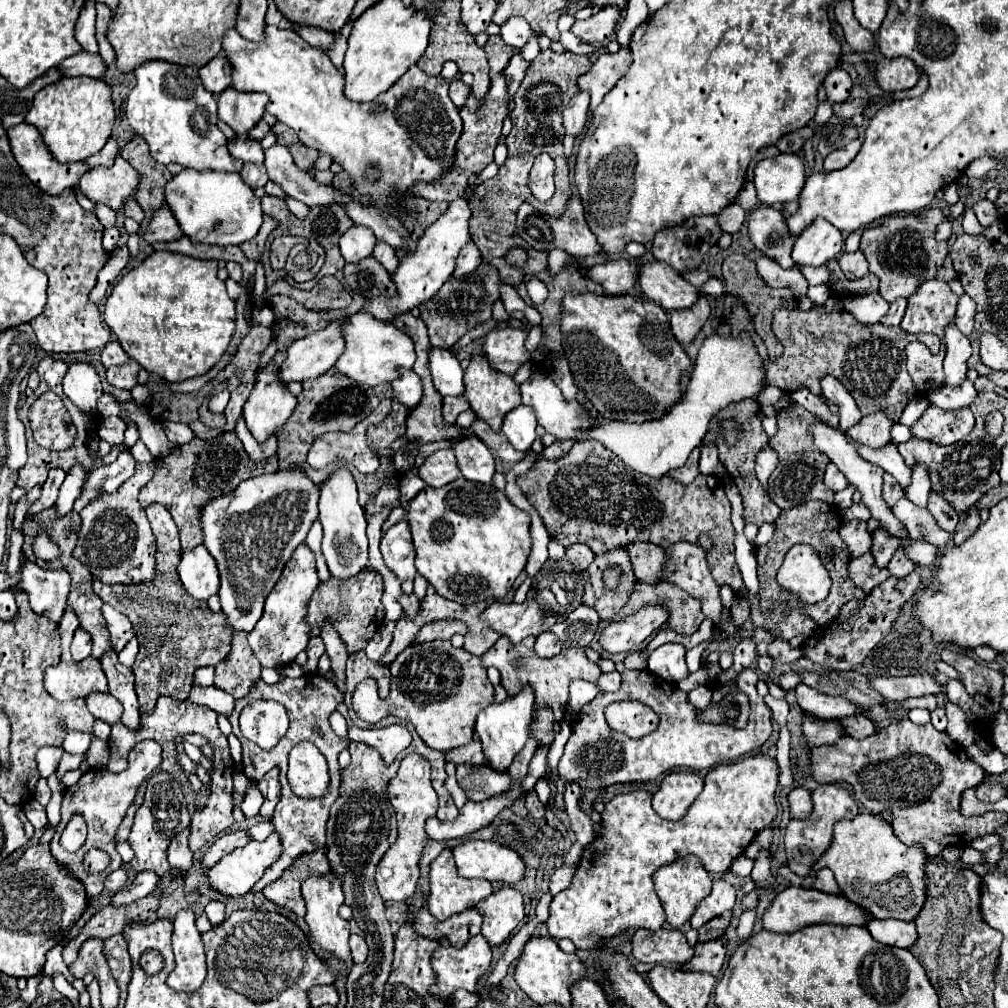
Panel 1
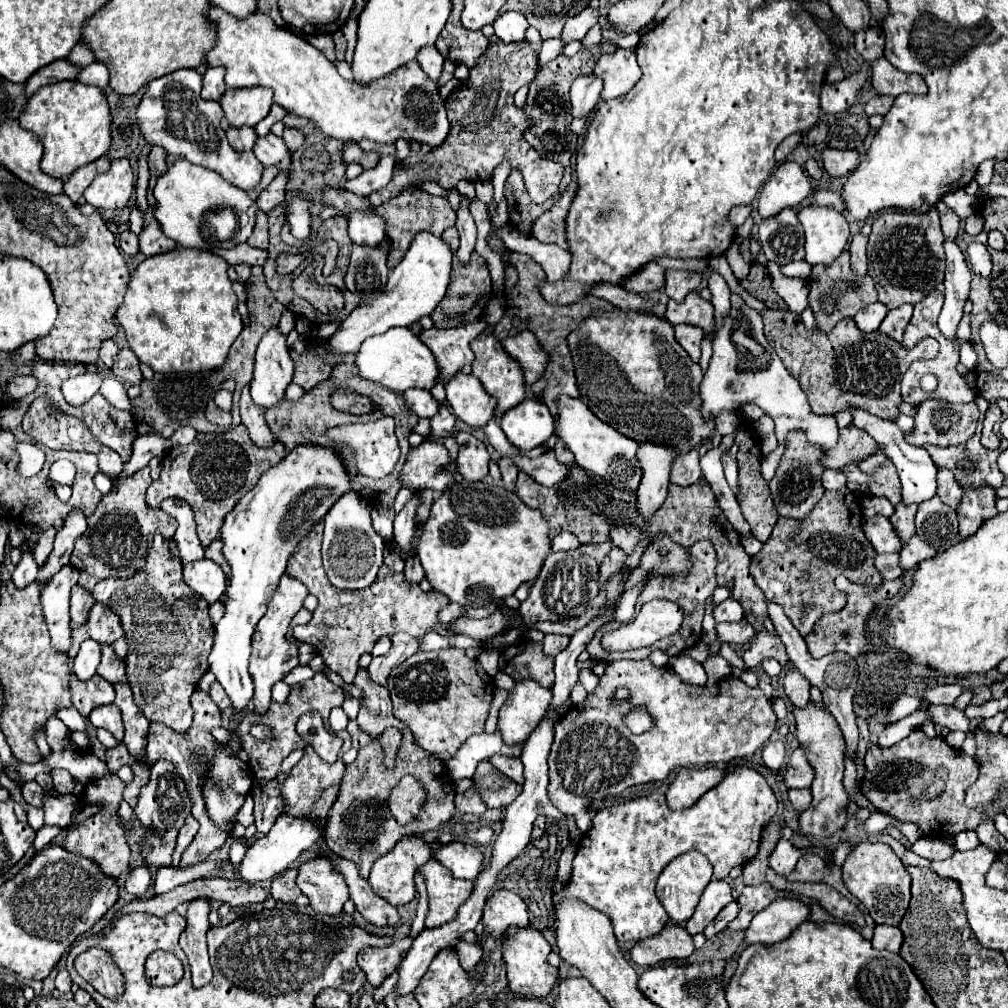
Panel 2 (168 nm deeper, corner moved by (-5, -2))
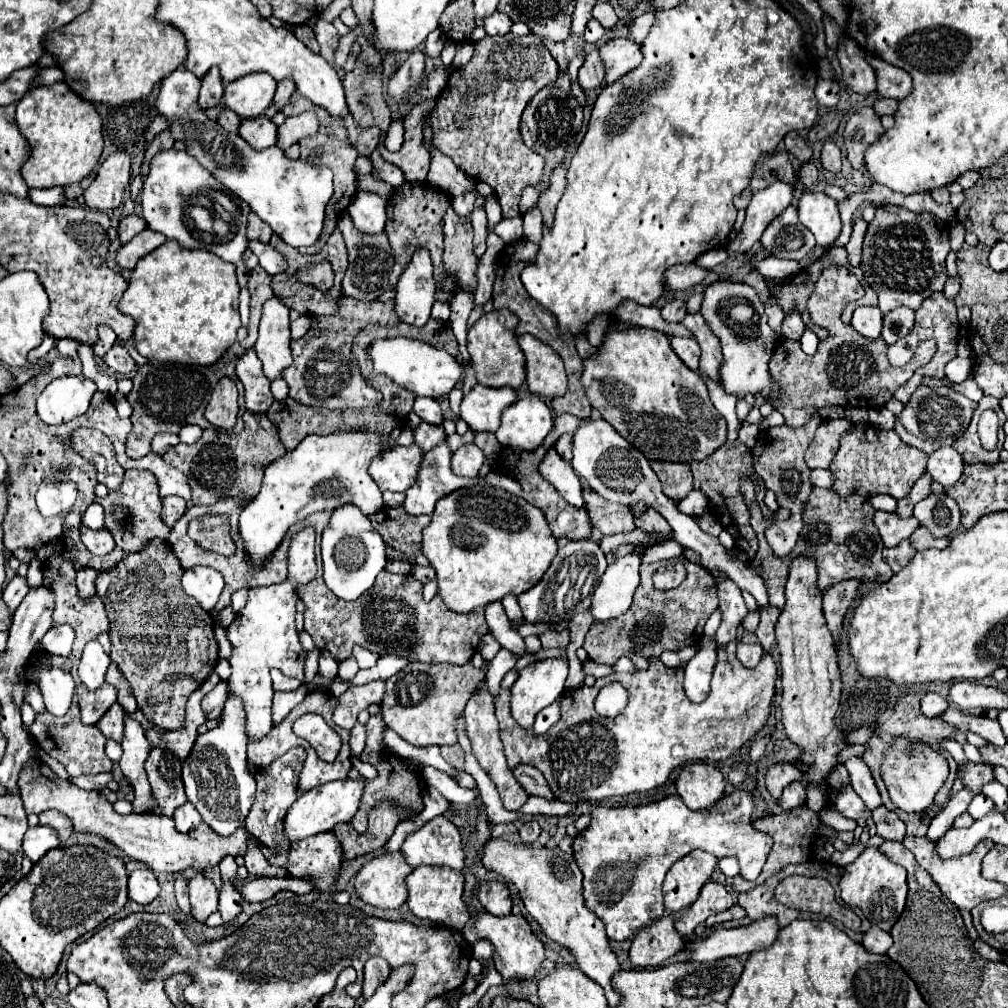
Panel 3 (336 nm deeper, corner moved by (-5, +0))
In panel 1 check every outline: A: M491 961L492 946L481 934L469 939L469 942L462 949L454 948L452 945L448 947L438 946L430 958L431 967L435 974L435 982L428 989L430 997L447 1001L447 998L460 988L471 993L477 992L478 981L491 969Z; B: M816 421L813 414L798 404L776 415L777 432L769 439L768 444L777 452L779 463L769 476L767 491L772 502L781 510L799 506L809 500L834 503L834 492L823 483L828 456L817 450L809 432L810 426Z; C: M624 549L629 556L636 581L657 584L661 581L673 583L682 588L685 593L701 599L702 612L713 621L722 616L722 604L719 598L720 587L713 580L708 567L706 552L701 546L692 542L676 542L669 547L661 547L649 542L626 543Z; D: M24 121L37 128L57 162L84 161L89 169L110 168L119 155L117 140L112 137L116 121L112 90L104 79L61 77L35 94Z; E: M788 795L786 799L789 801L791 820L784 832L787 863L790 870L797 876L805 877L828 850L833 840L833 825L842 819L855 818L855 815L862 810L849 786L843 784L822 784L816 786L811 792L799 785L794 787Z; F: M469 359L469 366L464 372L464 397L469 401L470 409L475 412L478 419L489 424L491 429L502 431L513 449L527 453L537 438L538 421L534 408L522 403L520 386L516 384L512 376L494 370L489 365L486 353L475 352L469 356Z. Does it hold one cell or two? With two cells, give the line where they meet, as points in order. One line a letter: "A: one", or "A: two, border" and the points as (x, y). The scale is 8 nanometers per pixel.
A: one
B: one
C: two, border (664, 547), (664, 561), (660, 573), (662, 580)
D: two, border (111, 137), (106, 140), (99, 151), (92, 153), (84, 161)
E: two, border (811, 792), (812, 809), (808, 815), (804, 818), (791, 819)
F: two, border (521, 403), (513, 407), (502, 418), (501, 430)

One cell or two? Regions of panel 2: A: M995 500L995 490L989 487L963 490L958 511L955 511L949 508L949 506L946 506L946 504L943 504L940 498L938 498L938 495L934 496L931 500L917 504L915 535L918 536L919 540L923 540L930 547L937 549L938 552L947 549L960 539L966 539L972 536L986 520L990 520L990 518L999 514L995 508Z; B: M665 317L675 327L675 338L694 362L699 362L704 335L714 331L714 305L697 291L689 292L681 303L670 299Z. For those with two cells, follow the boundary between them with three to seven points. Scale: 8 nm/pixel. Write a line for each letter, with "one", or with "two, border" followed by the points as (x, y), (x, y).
A: two, border (957, 511), (956, 518), (958, 522), (958, 536), (960, 538)
B: two, border (674, 326), (680, 323), (688, 323), (697, 326), (704, 334)

